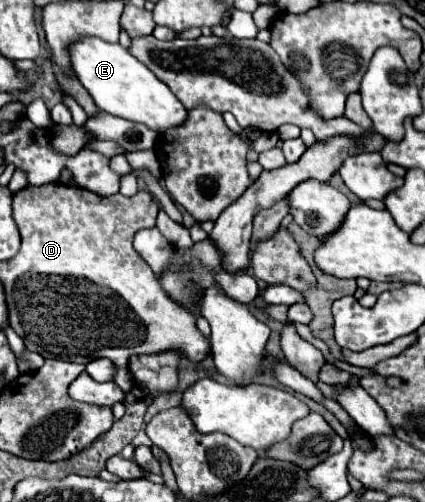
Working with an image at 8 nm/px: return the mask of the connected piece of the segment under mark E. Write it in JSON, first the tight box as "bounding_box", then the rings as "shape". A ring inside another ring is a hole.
{"bounding_box":[70,37,188,133],"shape":[[[98,37],[80,39],[70,47],[70,57],[74,73],[92,95],[98,109],[134,123],[142,123],[156,133],[178,127],[186,121],[188,111],[176,99],[176,95],[172,95],[170,87],[164,85],[144,63],[132,57],[120,43],[106,43]]]}

